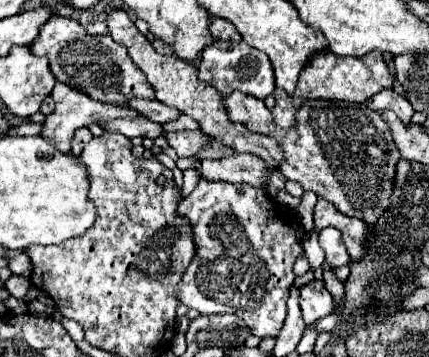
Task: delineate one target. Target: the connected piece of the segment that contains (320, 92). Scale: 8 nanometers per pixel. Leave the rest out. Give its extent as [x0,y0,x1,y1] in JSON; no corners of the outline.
[272,53,394,127]

